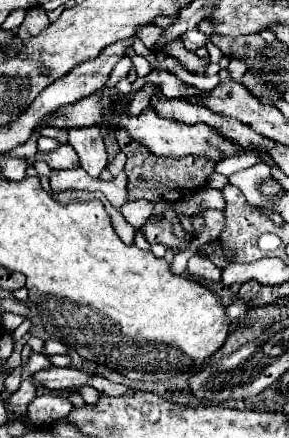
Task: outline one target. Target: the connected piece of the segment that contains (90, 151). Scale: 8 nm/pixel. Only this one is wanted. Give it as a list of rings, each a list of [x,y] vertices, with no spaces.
[[[93,125],[87,129],[71,129],[69,145],[77,151],[79,165],[91,177],[99,177],[99,173],[107,165],[107,149],[105,149],[99,125]]]

